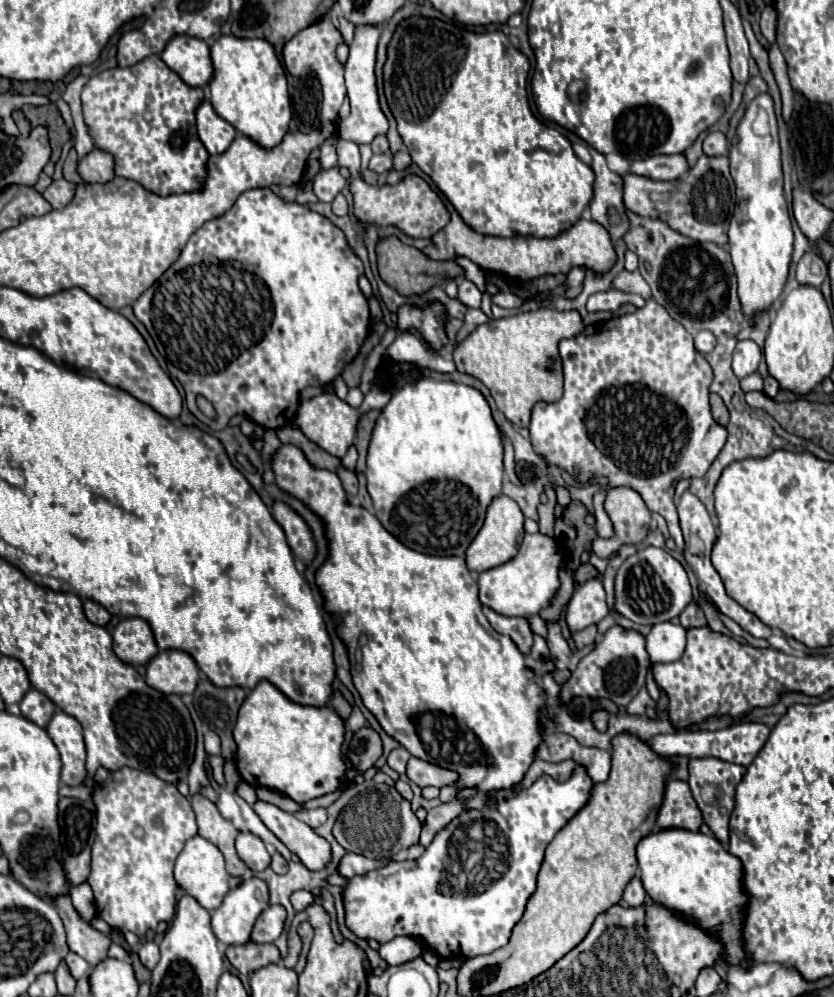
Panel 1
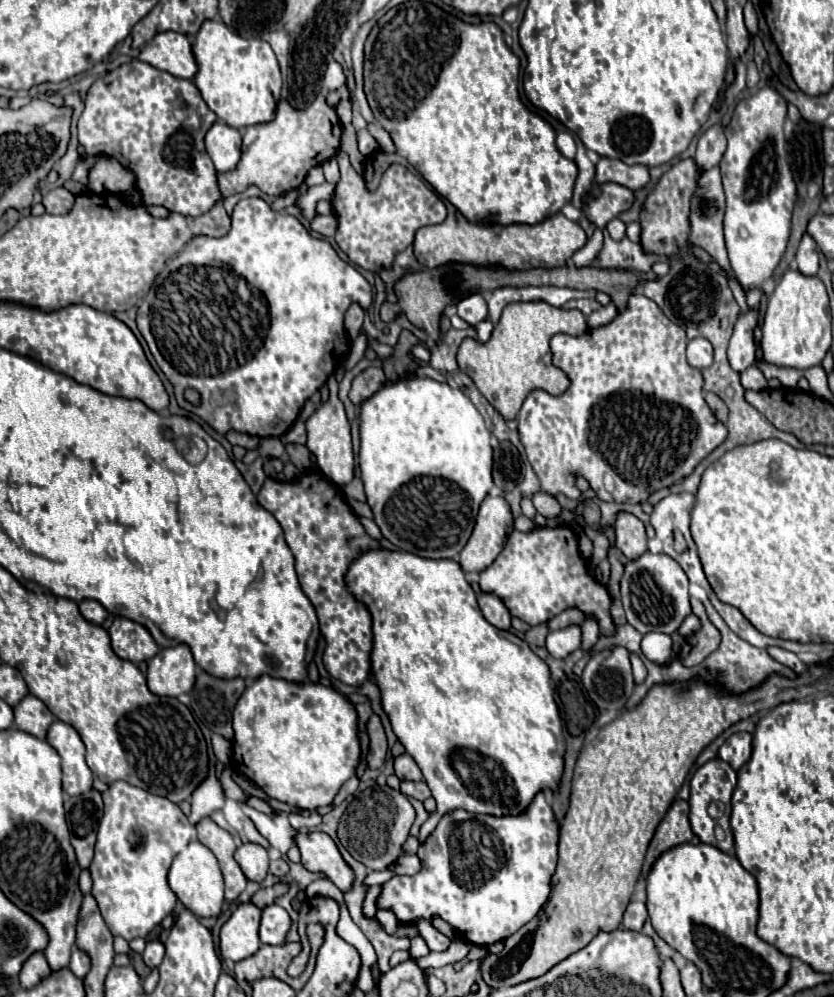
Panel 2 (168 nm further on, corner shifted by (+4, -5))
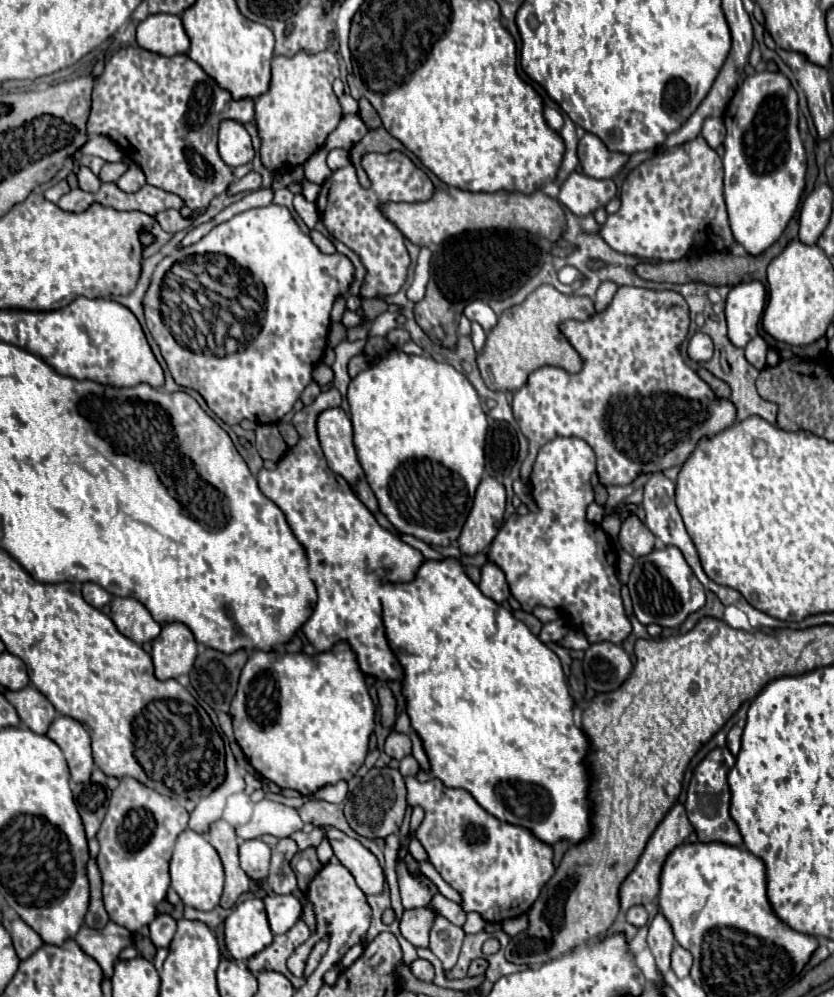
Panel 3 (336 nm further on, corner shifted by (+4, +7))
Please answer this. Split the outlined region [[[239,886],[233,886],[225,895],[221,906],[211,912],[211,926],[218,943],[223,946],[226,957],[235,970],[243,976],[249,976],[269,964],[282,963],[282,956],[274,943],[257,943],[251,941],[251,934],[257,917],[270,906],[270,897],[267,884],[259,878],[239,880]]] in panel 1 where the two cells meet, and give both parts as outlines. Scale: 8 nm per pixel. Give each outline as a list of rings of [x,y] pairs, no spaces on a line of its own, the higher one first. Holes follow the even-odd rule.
[[[252,877],[244,881],[239,880],[237,884],[239,884],[237,888],[233,886],[230,892],[225,895],[221,906],[211,912],[213,934],[223,948],[245,945],[250,942],[257,917],[270,906],[268,886],[263,880]]]
[[[247,942],[245,945],[223,948],[226,957],[235,970],[243,976],[249,976],[269,964],[282,963],[282,956],[274,943]]]

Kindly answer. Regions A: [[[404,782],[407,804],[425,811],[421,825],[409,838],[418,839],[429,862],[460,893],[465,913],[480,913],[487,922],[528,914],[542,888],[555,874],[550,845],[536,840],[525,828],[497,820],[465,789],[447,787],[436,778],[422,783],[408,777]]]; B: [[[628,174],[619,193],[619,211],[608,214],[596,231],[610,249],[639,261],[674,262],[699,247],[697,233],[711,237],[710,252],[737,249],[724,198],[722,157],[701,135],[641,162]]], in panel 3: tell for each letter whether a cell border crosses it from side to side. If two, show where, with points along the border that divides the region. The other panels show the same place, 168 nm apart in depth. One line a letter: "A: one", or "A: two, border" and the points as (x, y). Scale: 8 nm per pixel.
A: one
B: one

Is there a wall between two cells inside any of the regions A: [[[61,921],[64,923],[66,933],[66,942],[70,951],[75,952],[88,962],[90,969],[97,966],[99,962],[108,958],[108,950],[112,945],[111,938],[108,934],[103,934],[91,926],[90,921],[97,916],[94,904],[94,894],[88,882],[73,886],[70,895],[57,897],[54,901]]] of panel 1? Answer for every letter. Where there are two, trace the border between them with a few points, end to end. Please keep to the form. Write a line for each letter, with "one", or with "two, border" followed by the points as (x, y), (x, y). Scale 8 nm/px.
A: two, border (70, 895), (69, 899), (74, 909), (89, 921)

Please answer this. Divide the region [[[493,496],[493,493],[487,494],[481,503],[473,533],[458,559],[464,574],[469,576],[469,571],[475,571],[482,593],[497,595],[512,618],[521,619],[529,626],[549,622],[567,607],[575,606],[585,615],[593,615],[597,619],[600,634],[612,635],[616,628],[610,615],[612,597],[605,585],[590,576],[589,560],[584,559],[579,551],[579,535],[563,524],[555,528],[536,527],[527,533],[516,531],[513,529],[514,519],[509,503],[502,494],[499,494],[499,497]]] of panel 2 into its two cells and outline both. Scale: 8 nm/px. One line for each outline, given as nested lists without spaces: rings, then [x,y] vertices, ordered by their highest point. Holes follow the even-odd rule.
[[[490,493],[485,496],[481,503],[473,533],[469,537],[465,547],[463,547],[458,562],[460,563],[461,570],[467,576],[470,575],[469,571],[475,571],[475,575],[479,575],[497,560],[497,556],[501,553],[509,534],[513,529],[513,515],[509,503],[505,501],[504,496],[499,494],[499,497],[493,497],[494,494]]]
[[[563,524],[555,528],[536,527],[527,533],[512,530],[497,560],[487,569],[480,571],[476,579],[482,593],[497,595],[512,618],[521,619],[529,626],[549,622],[567,607],[575,606],[585,615],[593,615],[597,619],[600,634],[612,635],[616,628],[610,615],[612,597],[605,585],[590,576],[589,560],[584,559],[579,551],[578,536],[574,530]]]

